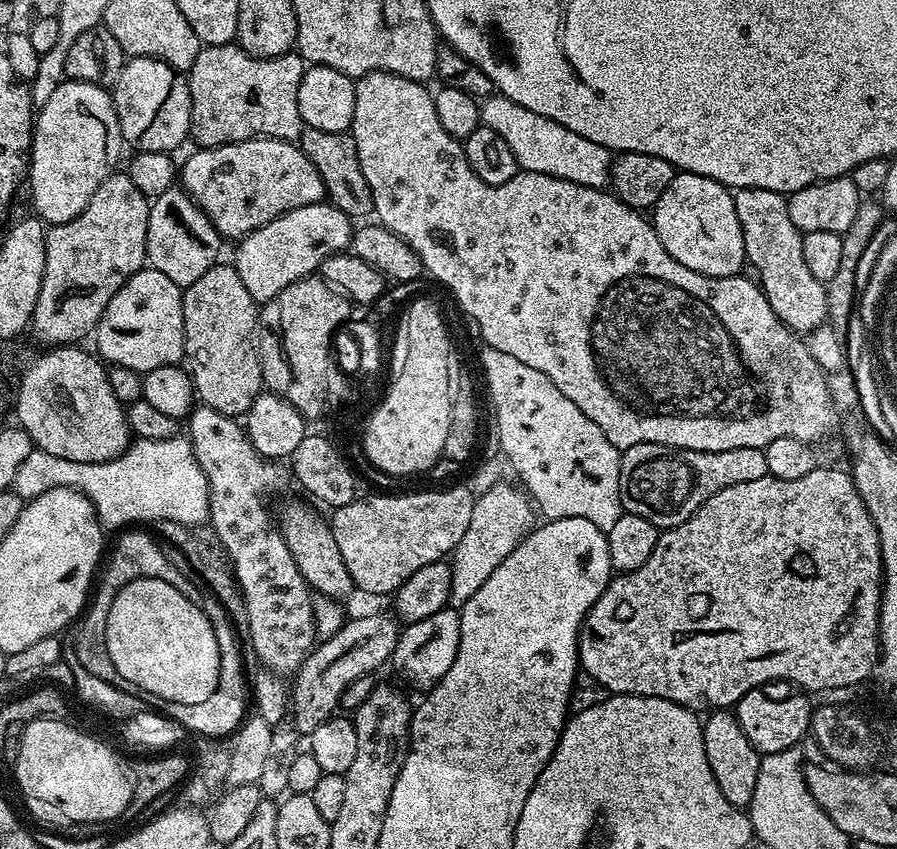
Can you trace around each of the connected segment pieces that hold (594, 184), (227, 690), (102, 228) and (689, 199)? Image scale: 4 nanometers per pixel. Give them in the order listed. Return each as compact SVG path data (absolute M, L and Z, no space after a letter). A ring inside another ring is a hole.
M499 94L483 97L479 106L481 125L506 138L517 169L550 174L590 188L604 188L609 183L614 156L607 148L598 146L598 142L590 142L590 138L582 138L574 130L566 130L566 126L542 118L542 114L534 114L534 110L526 110L526 106L518 106L518 102Z
M211 594L205 595L202 607L210 626L214 630L214 638L218 638L218 654L220 655L220 673L218 686L206 702L170 702L157 696L148 696L147 707L154 712L163 713L170 719L177 720L189 733L197 732L200 738L228 738L244 723L250 712L250 676L248 678L241 652L242 640L228 616L227 610ZM225 736L225 737L222 737Z
M116 170L112 175L108 176L104 182L94 191L94 196L90 198L89 205L82 210L80 216L74 218L65 224L53 224L46 231L46 270L42 274L42 286L38 294L38 302L34 306L34 314L32 315L31 331L36 331L36 336L40 340L45 340L48 346L76 346L93 335L96 330L96 323L102 318L102 314L106 310L106 306L110 302L110 298L114 298L114 294L118 294L118 290L128 281L128 277L139 272L145 267L148 255L146 254L146 230L148 229L148 210L150 207L149 197L142 194L142 190L138 190L138 186L134 186L134 182L130 182L127 171Z
M677 171L662 198L658 198L656 207L651 209L652 227L662 246L666 246L682 266L690 266L690 270L714 278L741 275L746 268L746 257L742 226L738 226L732 198L733 193L723 184L698 174Z

